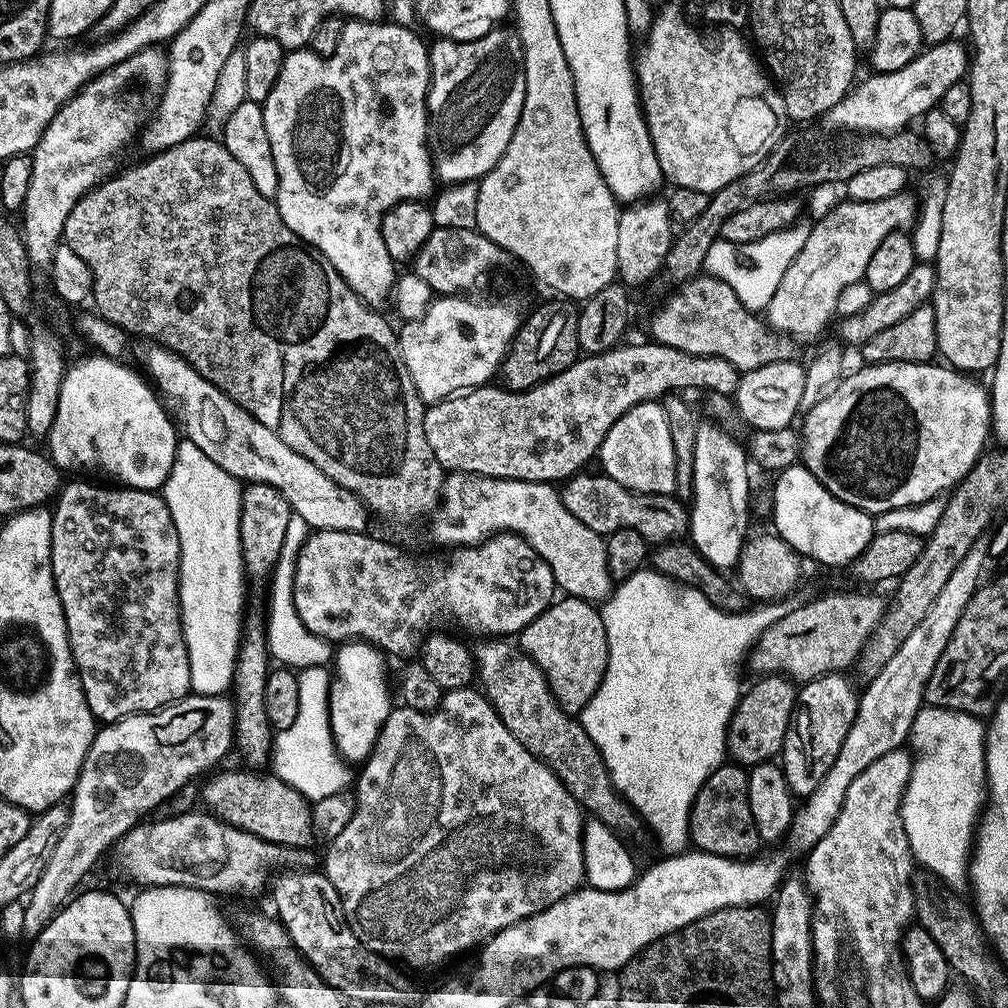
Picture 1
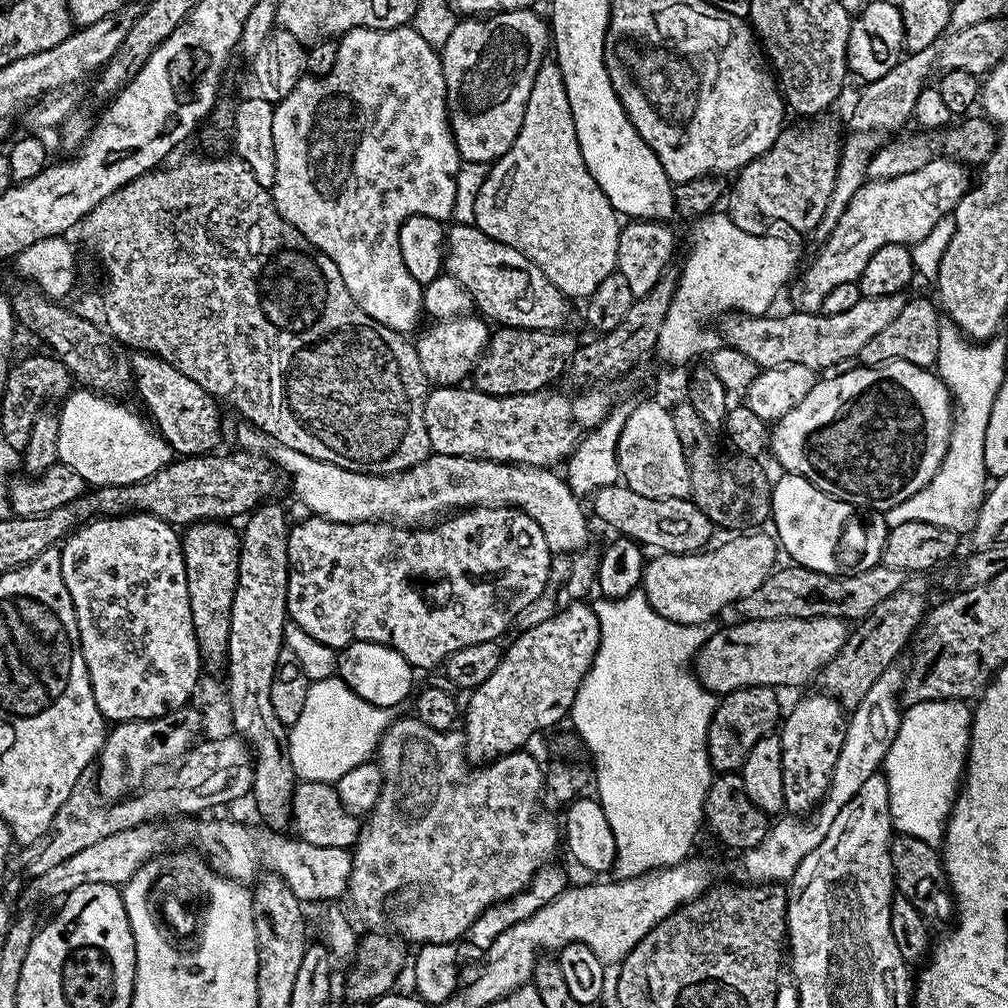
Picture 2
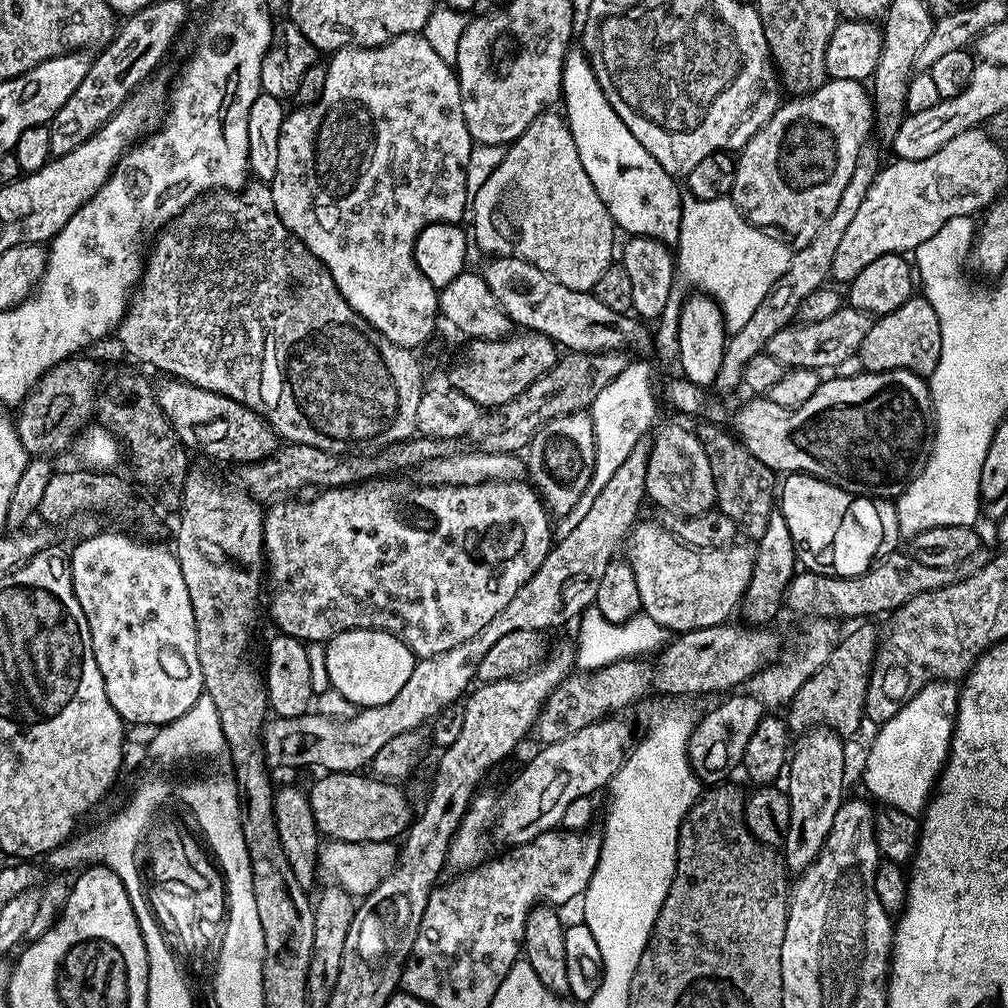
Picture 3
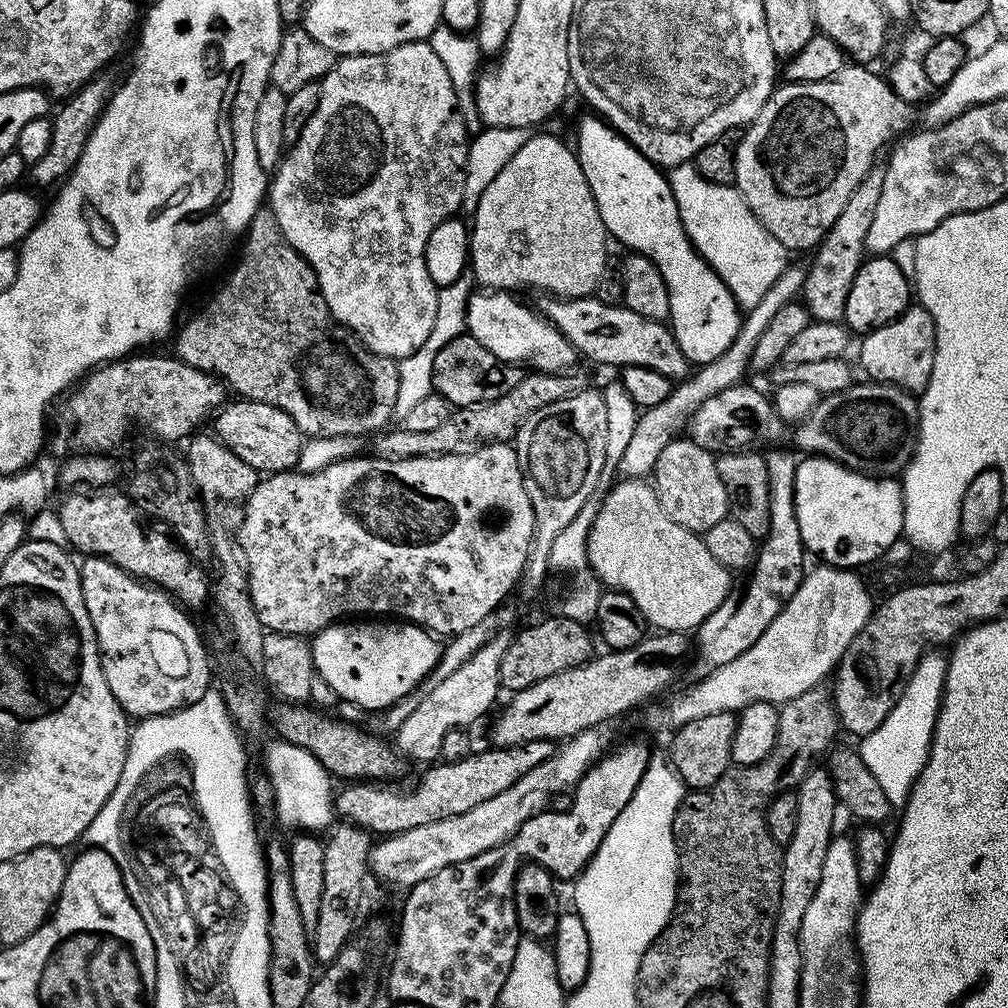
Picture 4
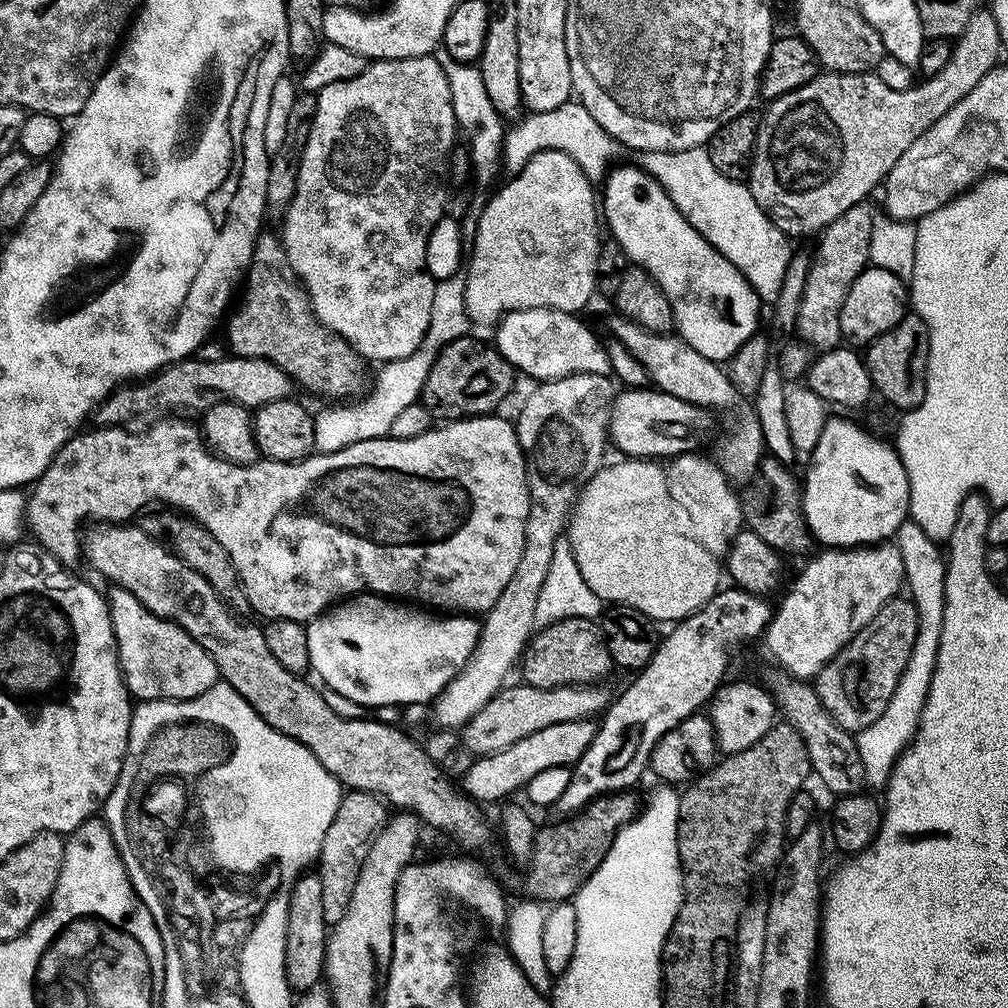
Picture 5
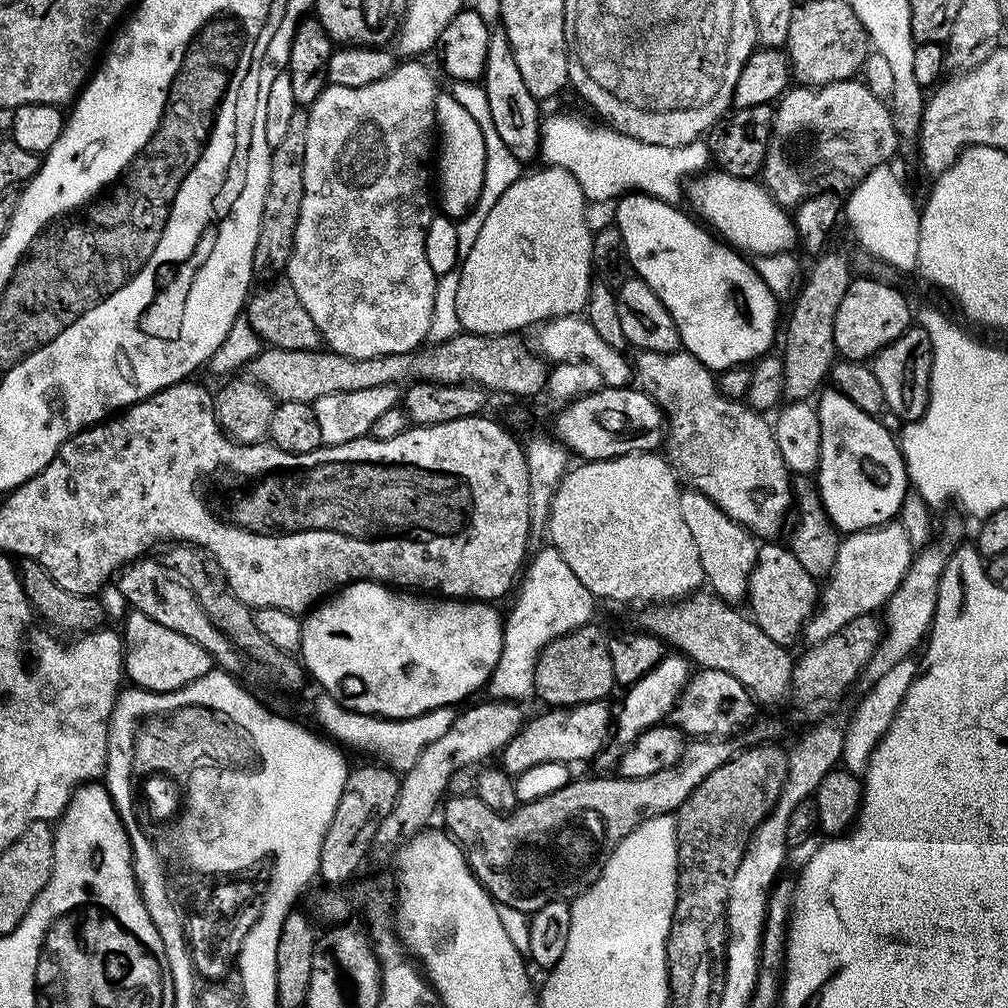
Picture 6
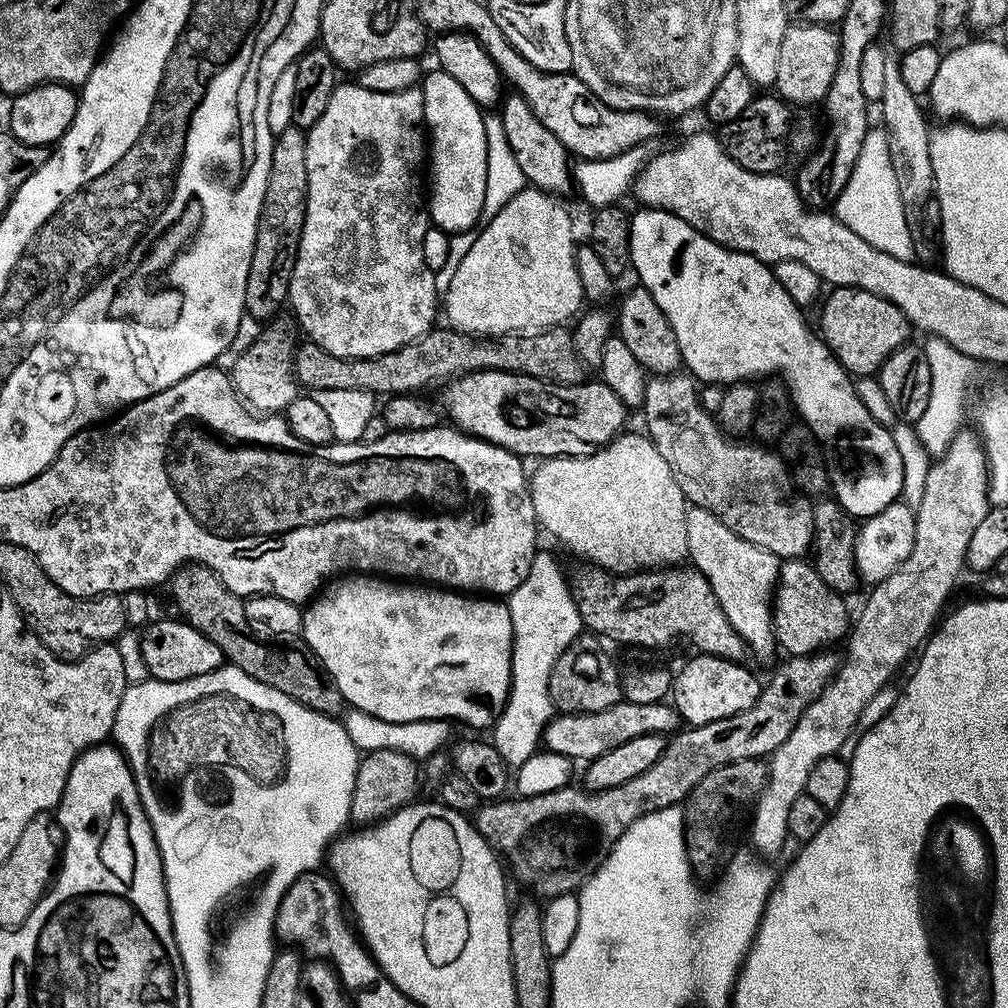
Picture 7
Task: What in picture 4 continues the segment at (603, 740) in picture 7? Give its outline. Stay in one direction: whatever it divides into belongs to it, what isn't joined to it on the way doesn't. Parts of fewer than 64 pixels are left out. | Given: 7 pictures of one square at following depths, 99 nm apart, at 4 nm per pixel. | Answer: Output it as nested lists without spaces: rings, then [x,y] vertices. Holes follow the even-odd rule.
[[[550,740],[522,742],[518,746],[509,748],[488,746],[485,752],[473,751],[472,755],[453,764],[436,762],[425,767],[428,769],[421,774],[420,781],[413,788],[399,788],[399,783],[396,782],[348,782],[343,785],[344,789],[341,792],[339,789],[335,793],[334,812],[341,821],[356,824],[359,828],[367,828],[372,834],[405,832],[419,824],[450,818],[454,814],[466,814],[470,810],[474,810],[474,806],[478,806],[478,802],[487,802],[489,798],[502,794],[502,790],[510,790],[510,786],[514,786],[514,782],[518,782],[518,778],[530,774],[530,770],[534,770],[534,766],[542,766],[542,762],[546,762],[546,758],[550,758],[553,751],[554,744]]]

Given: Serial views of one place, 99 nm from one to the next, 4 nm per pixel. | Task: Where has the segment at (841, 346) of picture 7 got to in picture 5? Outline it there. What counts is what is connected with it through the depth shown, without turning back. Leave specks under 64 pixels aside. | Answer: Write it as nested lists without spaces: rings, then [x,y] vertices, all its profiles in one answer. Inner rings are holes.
[[[869,266],[862,274],[858,274],[858,278],[854,278],[854,286],[850,286],[846,302],[842,302],[840,335],[852,346],[873,344],[878,337],[886,334],[886,330],[898,326],[909,308],[910,292],[902,277],[890,274],[890,270],[885,268]]]

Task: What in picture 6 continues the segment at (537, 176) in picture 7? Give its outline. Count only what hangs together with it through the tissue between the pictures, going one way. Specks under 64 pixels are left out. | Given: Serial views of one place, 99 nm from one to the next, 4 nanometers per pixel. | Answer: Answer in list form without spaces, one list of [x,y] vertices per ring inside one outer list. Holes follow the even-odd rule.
[[[502,26],[493,27],[489,31],[482,85],[487,101],[490,102],[491,119],[503,145],[521,162],[532,159],[535,161],[540,154],[542,104],[534,98],[534,94],[530,94],[530,90],[526,90],[526,82],[518,71],[518,61],[514,58],[510,38]]]

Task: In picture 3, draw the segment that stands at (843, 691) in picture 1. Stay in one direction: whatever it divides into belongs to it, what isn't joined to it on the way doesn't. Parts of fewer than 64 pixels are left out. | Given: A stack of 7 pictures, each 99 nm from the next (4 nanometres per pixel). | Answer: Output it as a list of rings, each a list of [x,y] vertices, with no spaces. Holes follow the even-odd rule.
[[[814,728],[799,737],[790,752],[786,765],[786,780],[788,776],[788,801],[790,802],[790,826],[786,830],[786,838],[782,845],[782,859],[789,873],[800,874],[818,858],[826,838],[830,834],[830,826],[834,826],[834,814],[838,814],[840,805],[846,799],[844,793],[844,744],[831,728]]]

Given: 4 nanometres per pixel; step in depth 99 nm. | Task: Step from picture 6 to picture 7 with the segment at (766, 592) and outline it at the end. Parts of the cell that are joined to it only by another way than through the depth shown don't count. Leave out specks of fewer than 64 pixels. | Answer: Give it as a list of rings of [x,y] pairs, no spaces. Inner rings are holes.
[[[797,558],[785,560],[780,565],[780,577],[776,579],[776,591],[772,598],[772,629],[776,635],[777,645],[785,648],[788,656],[809,656],[811,652],[828,650],[833,647],[835,640],[843,641],[850,632],[850,616],[844,605],[845,597],[834,591],[822,578],[818,578],[816,569],[807,559]]]

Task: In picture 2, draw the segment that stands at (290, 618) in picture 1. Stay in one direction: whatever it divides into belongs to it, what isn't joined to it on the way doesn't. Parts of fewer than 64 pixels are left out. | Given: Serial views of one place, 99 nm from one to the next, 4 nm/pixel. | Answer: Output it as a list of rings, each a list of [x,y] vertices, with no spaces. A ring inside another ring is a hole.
[[[311,666],[304,673],[311,682],[306,690],[306,702],[302,702],[302,714],[298,722],[290,726],[288,734],[288,763],[301,781],[317,780],[332,784],[342,774],[354,770],[359,764],[367,764],[377,751],[380,738],[388,729],[394,716],[389,709],[379,708],[363,700],[339,675],[324,676],[316,680]]]

